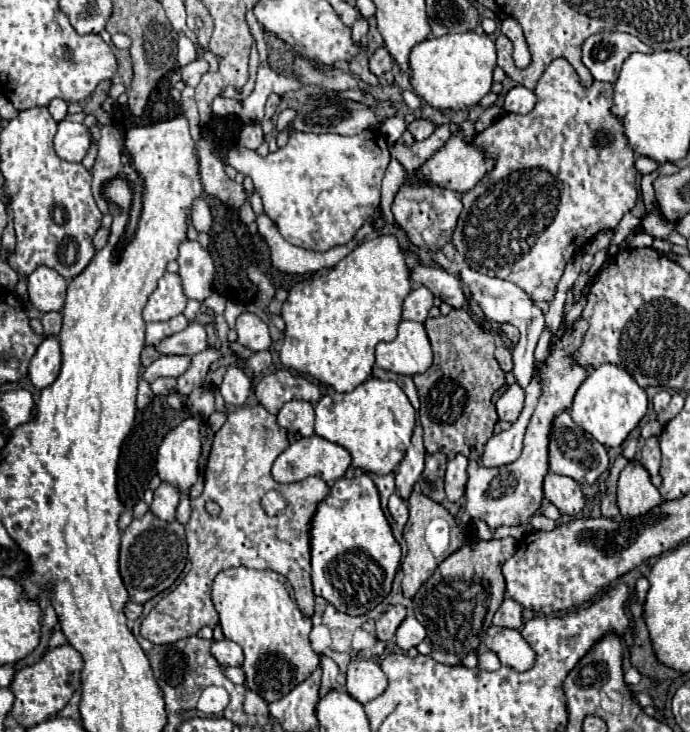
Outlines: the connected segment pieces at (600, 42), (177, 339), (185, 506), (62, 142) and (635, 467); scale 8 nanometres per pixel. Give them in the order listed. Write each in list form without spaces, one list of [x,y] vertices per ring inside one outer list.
[[[600,32],[584,40],[582,46],[582,62],[592,72],[594,80],[600,82],[616,82],[624,60],[634,54],[644,52],[650,54],[652,48],[640,42],[632,34],[624,32]]]
[[[190,322],[188,328],[184,328],[178,334],[172,334],[166,340],[162,340],[160,344],[156,344],[156,348],[162,354],[194,356],[194,354],[208,348],[208,334],[206,334],[206,330],[204,330],[204,326],[200,322]]]
[[[186,494],[180,498],[180,504],[176,508],[176,520],[182,524],[186,524],[190,520],[190,498]]]
[[[62,120],[56,132],[56,154],[66,162],[82,162],[90,148],[90,134],[84,124]]]
[[[630,460],[618,480],[618,508],[624,516],[640,516],[662,502],[648,470],[640,460]]]

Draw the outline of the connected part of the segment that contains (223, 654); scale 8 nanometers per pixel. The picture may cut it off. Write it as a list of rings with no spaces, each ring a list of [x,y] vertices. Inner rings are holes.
[[[220,640],[220,642],[212,642],[212,648],[210,648],[212,656],[218,660],[218,664],[222,666],[240,666],[244,656],[242,656],[242,648],[232,642],[232,640]]]

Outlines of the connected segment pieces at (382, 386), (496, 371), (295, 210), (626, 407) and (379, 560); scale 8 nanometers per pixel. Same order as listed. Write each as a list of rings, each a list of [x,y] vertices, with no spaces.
[[[368,378],[352,392],[326,392],[316,404],[316,434],[340,444],[352,456],[352,466],[378,476],[390,474],[402,462],[416,424],[416,412],[392,380]]]
[[[452,310],[448,316],[428,318],[424,322],[428,338],[434,350],[434,362],[424,374],[414,376],[414,384],[420,396],[420,424],[424,428],[424,446],[428,454],[444,452],[448,460],[456,454],[464,454],[466,458],[478,460],[484,452],[484,444],[490,440],[494,424],[498,420],[496,408],[492,404],[492,394],[504,384],[504,370],[494,358],[494,336],[476,324],[476,320],[464,310]]]
[[[290,130],[288,144],[268,156],[258,156],[252,150],[236,144],[228,152],[228,164],[254,180],[254,188],[262,198],[264,214],[276,224],[278,232],[294,246],[326,252],[338,244],[346,244],[362,228],[362,224],[380,206],[380,184],[390,162],[386,138],[378,130],[366,130],[356,136],[312,134]]]
[[[602,364],[594,368],[580,384],[574,402],[570,406],[572,420],[592,434],[606,448],[618,448],[626,436],[638,426],[648,408],[646,392],[634,382],[634,378],[614,364]]]
[[[362,474],[352,480],[338,478],[332,484],[330,494],[324,500],[320,500],[320,504],[316,504],[310,528],[310,554],[312,554],[314,594],[326,598],[340,612],[348,612],[350,616],[366,614],[388,596],[394,572],[400,564],[400,544],[392,536],[390,524],[380,508],[378,490],[370,480],[370,476]]]

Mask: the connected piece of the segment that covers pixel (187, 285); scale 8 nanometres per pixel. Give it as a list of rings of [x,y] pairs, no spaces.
[[[186,240],[180,244],[180,254],[176,258],[178,274],[182,278],[182,288],[188,298],[192,300],[206,300],[212,294],[212,278],[214,278],[214,264],[208,254],[198,242]]]

